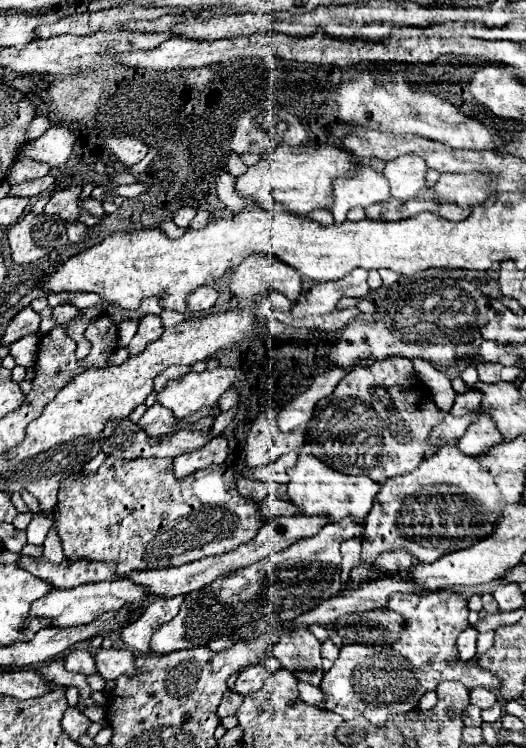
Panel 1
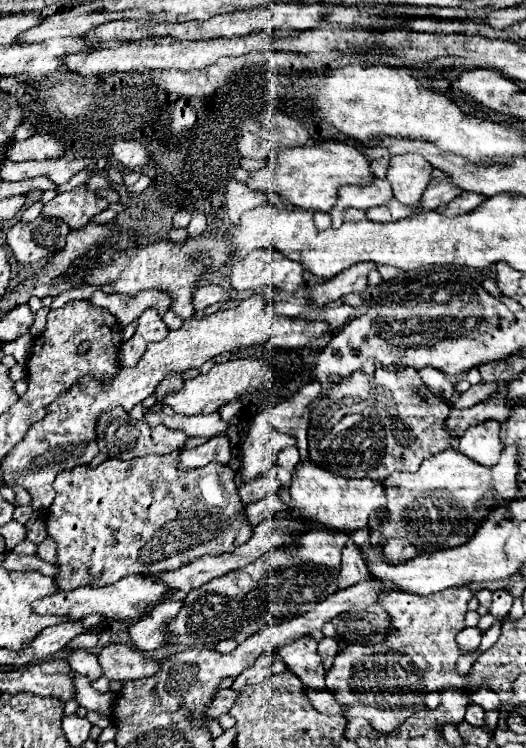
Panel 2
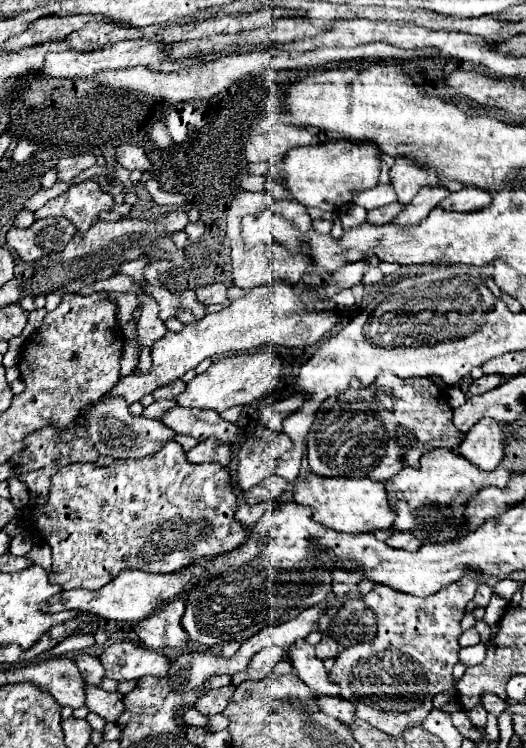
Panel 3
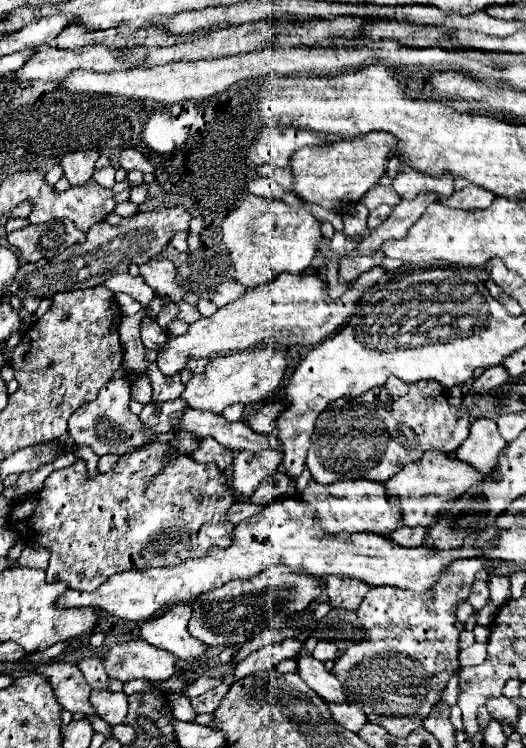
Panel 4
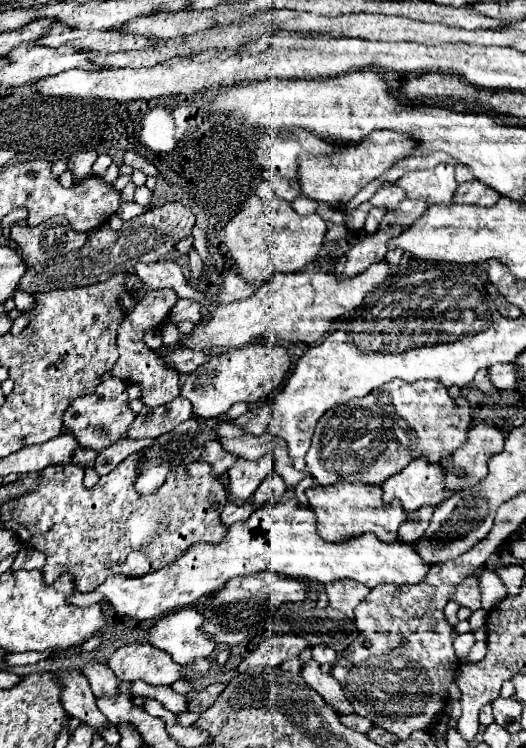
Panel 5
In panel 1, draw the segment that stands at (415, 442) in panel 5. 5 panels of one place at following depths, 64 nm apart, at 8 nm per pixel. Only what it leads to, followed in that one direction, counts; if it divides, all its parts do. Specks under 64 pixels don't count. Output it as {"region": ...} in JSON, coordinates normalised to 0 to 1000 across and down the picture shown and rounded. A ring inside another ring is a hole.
{"region":[[[738,479],[719,481],[700,492],[673,492],[658,505],[650,505],[631,529],[612,532],[601,540],[597,559],[586,564],[586,594],[593,607],[635,628],[654,634],[692,634],[703,642],[730,647],[745,636],[783,631],[810,607],[829,602],[817,596],[814,583],[840,559],[844,553],[821,537],[817,524],[802,516],[795,519],[783,484],[776,479]]]}

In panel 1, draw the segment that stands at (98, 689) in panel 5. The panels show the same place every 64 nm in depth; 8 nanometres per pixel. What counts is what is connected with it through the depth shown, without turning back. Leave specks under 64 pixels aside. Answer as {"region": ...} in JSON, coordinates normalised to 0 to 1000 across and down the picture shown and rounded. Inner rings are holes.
{"region":[[[152,866],[137,869],[137,872],[125,877],[122,885],[125,885],[129,898],[152,898],[152,901],[160,901],[160,904],[183,901],[179,880],[175,880],[175,874],[163,872],[163,869],[152,869]]]}

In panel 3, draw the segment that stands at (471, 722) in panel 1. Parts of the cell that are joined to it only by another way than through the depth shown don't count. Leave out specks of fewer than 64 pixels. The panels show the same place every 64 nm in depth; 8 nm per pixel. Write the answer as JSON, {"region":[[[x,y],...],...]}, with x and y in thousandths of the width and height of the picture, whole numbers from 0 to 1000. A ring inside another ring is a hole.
{"region":[[[905,941],[905,947],[897,947],[897,952],[890,952],[890,960],[894,965],[905,971],[905,973],[920,973],[924,968],[924,949],[916,947],[916,941]]]}

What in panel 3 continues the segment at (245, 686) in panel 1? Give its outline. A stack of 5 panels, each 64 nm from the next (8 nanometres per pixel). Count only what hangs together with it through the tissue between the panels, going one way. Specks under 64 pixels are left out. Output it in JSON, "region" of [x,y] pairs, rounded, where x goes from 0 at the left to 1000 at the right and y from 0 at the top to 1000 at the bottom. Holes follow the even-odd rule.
{"region":[[[513,864],[513,866],[494,869],[494,872],[479,880],[479,885],[471,888],[468,896],[452,898],[449,904],[441,904],[441,914],[445,914],[445,917],[456,917],[464,909],[498,909],[498,906],[506,906],[506,904],[517,898],[521,888],[525,888],[529,882],[544,880],[544,869],[548,869],[548,866],[529,866],[529,864]]]}

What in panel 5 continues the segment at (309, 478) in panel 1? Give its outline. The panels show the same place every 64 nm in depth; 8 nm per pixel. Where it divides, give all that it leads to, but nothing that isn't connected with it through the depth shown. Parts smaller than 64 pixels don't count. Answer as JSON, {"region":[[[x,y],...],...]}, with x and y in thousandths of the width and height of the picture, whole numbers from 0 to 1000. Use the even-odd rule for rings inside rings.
{"region":[[[646,644],[631,650],[605,650],[597,647],[593,655],[608,655],[608,663],[593,663],[593,679],[601,684],[605,711],[624,725],[643,725],[662,717],[684,717],[696,711],[711,711],[730,725],[753,725],[757,703],[774,695],[774,687],[762,678],[759,668],[751,667],[741,674],[726,668],[726,652],[711,647],[696,647],[696,652],[677,652],[681,647]]]}

